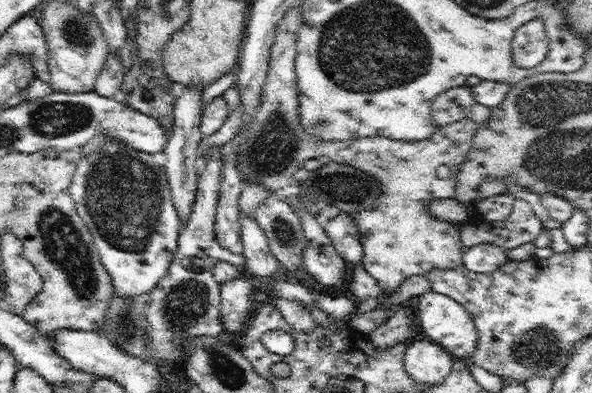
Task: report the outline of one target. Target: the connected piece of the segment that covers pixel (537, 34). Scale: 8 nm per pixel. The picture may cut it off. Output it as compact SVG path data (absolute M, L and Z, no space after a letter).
M530 20L514 34L511 51L516 67L532 69L538 67L549 50L549 35L545 22Z

